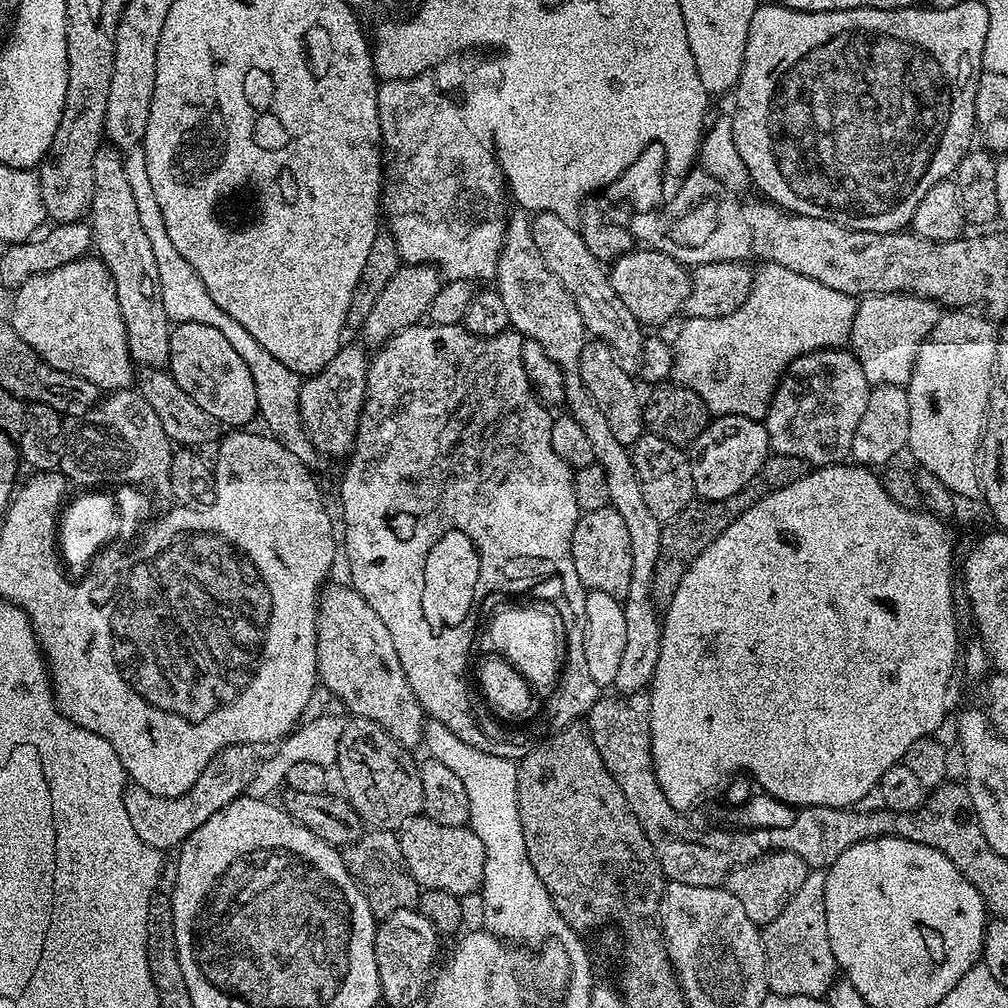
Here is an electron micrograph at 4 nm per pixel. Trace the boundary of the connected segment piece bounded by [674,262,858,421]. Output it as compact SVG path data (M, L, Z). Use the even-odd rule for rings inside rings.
M764 262L755 269L752 291L740 308L729 316L685 319L674 339L674 376L681 384L694 390L709 413L716 416L745 416L763 421L776 386L789 364L805 352L819 348L839 348L851 337L857 297L830 290L814 278L808 278L782 264Z

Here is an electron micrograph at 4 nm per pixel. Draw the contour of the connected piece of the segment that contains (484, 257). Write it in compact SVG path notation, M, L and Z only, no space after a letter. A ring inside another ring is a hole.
M417 74L401 80L384 80L376 90L376 100L379 102L380 110L380 127L384 129L382 152L387 157L394 159L394 165L389 172L388 187L388 206L390 206L390 213L394 216L394 226L398 226L398 236L394 237L394 242L397 244L397 250L404 264L434 264L448 280L466 280L466 260L482 260L482 282L488 282L496 275L498 258L506 238L510 215L510 207L508 208L510 192L506 187L504 174L496 171L496 164L493 163L493 158L489 157L488 140L484 140L484 144L476 144L476 140L472 140L473 131L463 113L463 107L459 103L456 105L450 98L452 96L437 81L436 85L434 81L427 80L428 78L427 75Z

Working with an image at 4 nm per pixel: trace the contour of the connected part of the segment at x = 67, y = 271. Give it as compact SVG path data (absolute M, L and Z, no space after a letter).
M89 254L85 256L84 259L75 260L73 264L67 264L61 268L56 268L53 272L43 272L40 276L30 277L26 283L19 285L19 287L15 289L15 292L16 297L12 300L12 316L10 315L11 326L15 332L47 362L47 364L63 372L69 372L75 376L86 378L90 382L99 384L101 389L104 390L119 390L129 387L129 385L133 383L131 380L134 361L132 359L132 353L128 351L126 326L124 325L124 318L120 313L120 306L118 304L118 298L116 297L116 287L112 281L112 275L103 260L97 258L95 255Z

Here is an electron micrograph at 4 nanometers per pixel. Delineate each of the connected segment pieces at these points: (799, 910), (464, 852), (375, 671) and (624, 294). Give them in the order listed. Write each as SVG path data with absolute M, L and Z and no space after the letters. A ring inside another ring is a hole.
M809 871L806 882L794 898L774 918L774 922L763 925L762 935L764 937L764 953L768 963L768 986L778 996L818 996L823 997L828 989L832 987L838 976L834 950L830 950L830 934L827 930L826 920L826 875L823 871Z
M421 814L403 826L399 838L408 871L421 889L446 890L461 898L467 898L471 892L481 891L488 855L484 852L482 838L478 838L471 827L446 826L442 822L431 820L426 814Z
M345 584L325 587L320 598L316 634L319 683L325 684L333 697L338 690L400 690L402 662L386 622L378 618L362 593Z
M633 247L632 251L611 261L610 275L616 293L622 302L626 302L626 306L630 306L630 314L637 316L644 326L664 324L671 316L680 316L691 294L692 278L689 269L657 248Z

